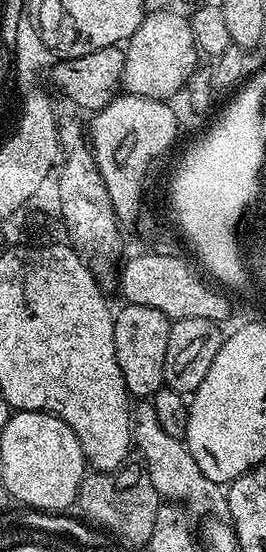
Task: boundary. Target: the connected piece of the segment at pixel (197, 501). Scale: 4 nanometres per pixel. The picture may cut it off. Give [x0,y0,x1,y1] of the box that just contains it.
[132,402,232,527]

